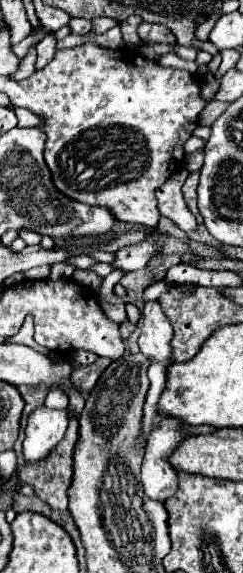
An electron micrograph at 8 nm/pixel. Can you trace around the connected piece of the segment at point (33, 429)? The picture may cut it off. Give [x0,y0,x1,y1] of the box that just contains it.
[24,405,68,463]

